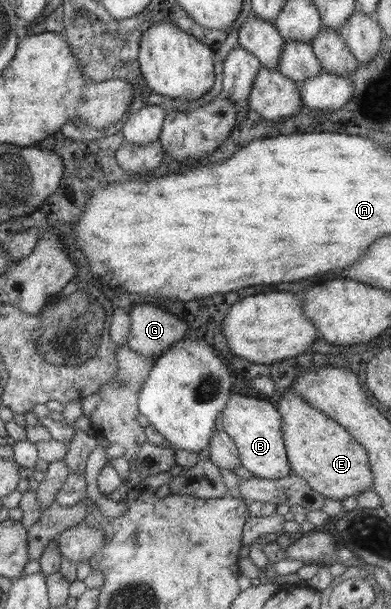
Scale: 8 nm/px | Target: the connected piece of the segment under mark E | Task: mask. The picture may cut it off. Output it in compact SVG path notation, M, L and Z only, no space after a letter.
M284 388L277 410L284 421L282 432L291 472L306 479L312 490L334 500L357 497L364 489L373 486L369 456L364 446L356 442L341 424L310 406L302 395L292 388Z

